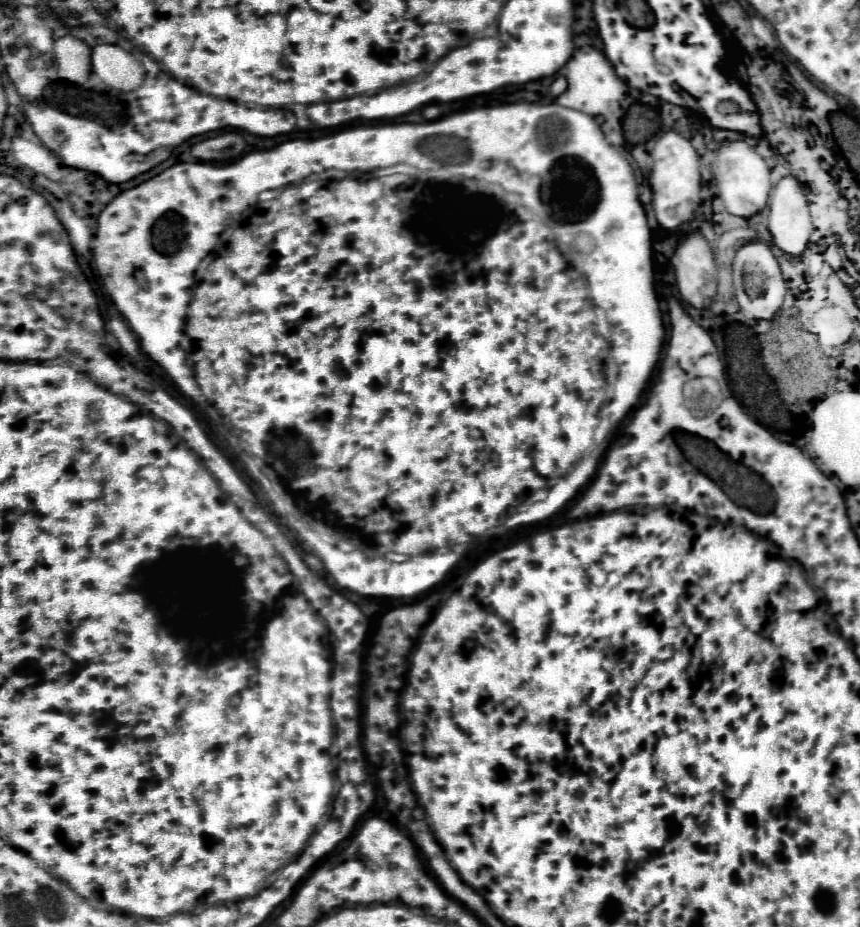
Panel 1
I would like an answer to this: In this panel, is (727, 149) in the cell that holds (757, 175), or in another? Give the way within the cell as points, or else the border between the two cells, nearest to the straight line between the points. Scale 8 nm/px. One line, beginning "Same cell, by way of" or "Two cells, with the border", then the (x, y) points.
Same cell, by way of (743, 160)

